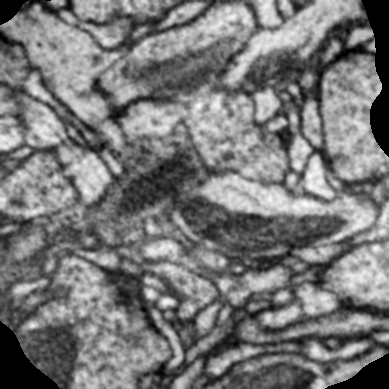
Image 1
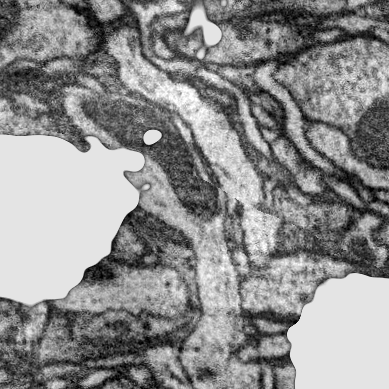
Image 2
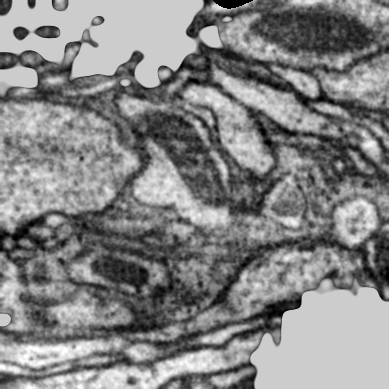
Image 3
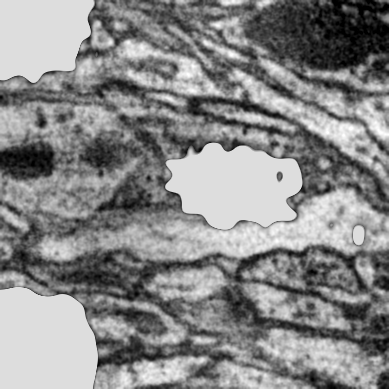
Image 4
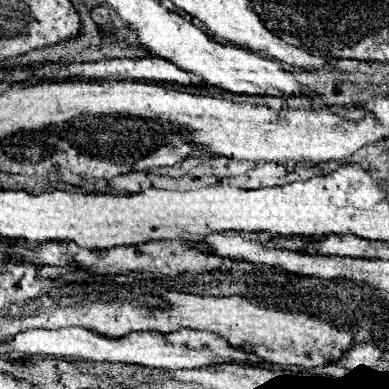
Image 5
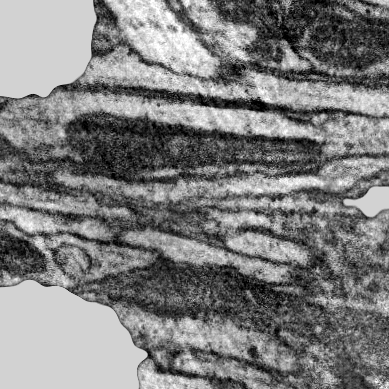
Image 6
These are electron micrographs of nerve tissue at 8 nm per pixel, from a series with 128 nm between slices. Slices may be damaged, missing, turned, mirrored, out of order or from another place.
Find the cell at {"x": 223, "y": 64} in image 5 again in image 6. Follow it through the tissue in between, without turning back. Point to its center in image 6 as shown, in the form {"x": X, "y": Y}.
{"x": 146, "y": 22}

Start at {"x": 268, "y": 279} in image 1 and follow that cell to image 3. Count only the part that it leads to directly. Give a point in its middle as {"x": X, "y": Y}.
{"x": 239, "y": 133}

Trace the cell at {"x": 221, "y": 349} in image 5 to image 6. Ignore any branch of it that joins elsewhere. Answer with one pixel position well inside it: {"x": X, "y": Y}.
{"x": 164, "y": 358}

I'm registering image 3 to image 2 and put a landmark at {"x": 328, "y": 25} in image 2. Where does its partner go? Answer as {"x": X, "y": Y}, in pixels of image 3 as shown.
{"x": 353, "y": 22}

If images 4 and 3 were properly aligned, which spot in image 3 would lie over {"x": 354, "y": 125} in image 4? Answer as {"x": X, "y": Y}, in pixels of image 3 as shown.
{"x": 367, "y": 124}

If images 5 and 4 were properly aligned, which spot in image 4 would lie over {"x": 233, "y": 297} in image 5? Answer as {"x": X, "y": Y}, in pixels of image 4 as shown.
{"x": 225, "y": 317}

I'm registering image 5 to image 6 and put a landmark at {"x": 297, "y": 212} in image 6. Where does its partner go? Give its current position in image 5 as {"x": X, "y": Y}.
{"x": 290, "y": 192}

